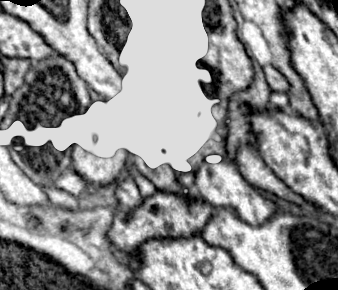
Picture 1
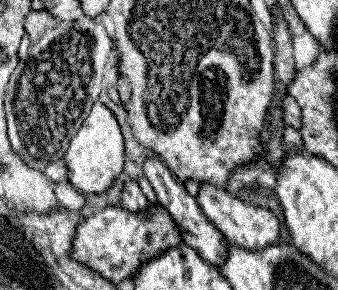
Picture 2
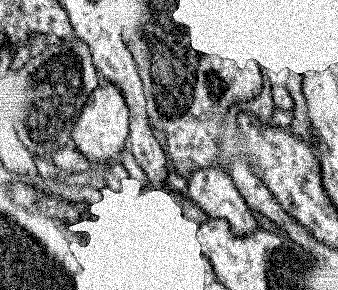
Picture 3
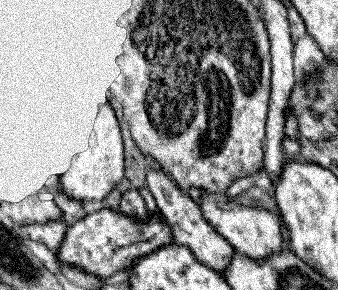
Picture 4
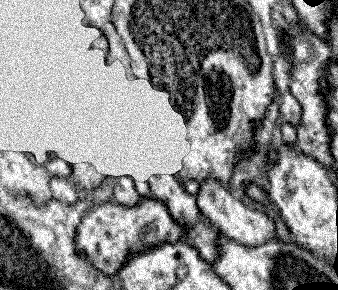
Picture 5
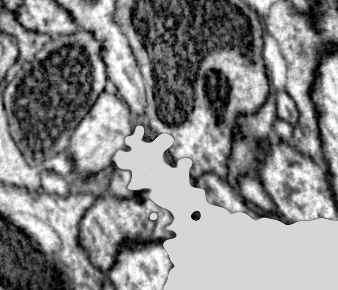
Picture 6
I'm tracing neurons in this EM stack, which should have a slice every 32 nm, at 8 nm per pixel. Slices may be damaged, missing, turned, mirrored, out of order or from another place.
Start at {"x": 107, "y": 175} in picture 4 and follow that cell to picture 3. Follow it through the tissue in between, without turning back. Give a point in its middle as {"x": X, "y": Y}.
{"x": 101, "y": 134}

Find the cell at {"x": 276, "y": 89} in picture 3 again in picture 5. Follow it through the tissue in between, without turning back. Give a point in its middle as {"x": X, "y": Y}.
{"x": 291, "y": 110}

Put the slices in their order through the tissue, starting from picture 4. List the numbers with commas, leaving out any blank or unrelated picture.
4, 2, 5, 6, 1, 3

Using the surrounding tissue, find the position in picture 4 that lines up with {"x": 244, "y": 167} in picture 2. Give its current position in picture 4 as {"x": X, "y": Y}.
{"x": 243, "y": 171}

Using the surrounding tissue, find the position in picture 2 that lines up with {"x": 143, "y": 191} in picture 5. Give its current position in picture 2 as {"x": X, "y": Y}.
{"x": 146, "y": 191}

